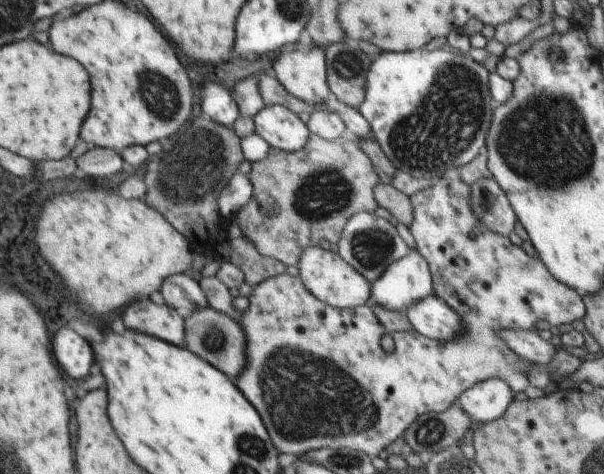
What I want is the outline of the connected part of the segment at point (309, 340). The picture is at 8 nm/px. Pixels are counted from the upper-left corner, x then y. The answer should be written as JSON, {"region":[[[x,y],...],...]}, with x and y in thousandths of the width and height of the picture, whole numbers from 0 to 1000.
{"region":[[[743,367],[733,371],[730,378],[720,380],[714,395],[680,414],[679,422],[684,430],[685,464],[675,481],[684,500],[687,500],[690,532],[694,532],[695,540],[700,540],[700,546],[709,555],[709,565],[715,580],[719,622],[737,633],[740,641],[743,641],[743,648],[750,650],[760,662],[760,669],[767,675],[772,700],[767,705],[767,711],[755,711],[753,719],[727,722],[712,717],[687,696],[679,700],[652,698],[647,700],[647,709],[654,719],[654,738],[644,747],[644,743],[637,743],[631,732],[631,713],[639,703],[639,694],[629,684],[619,654],[614,654],[616,643],[613,639],[596,643],[584,652],[548,648],[531,633],[526,633],[522,624],[517,624],[502,605],[495,584],[483,584],[474,574],[445,586],[434,599],[424,601],[419,605],[419,618],[412,629],[412,650],[399,662],[396,675],[407,703],[411,772],[404,778],[401,789],[397,787],[394,795],[396,810],[392,810],[392,814],[396,814],[396,823],[402,823],[402,831],[409,835],[409,844],[422,857],[422,865],[425,865],[442,909],[449,916],[450,937],[460,947],[462,956],[478,956],[495,962],[536,943],[548,947],[578,943],[583,949],[606,956],[614,966],[624,964],[641,939],[666,920],[671,907],[685,895],[687,882],[710,871],[740,867],[740,861],[757,850],[770,823],[781,819],[786,810],[816,797],[831,800],[843,814],[849,831],[854,831],[869,823],[876,812],[871,797],[873,783],[879,778],[886,778],[889,785],[904,783],[902,772],[879,768],[863,757],[856,747],[851,747],[836,728],[836,722],[831,722],[829,700],[839,694],[881,696],[882,692],[892,692],[892,675],[906,675],[906,684],[911,684],[917,692],[922,686],[959,684],[959,675],[967,677],[970,648],[959,616],[952,616],[950,610],[925,597],[906,572],[906,565],[891,542],[881,544],[874,540],[863,521],[851,519],[841,500],[805,485],[778,443],[778,392],[770,388],[757,369]]]}

